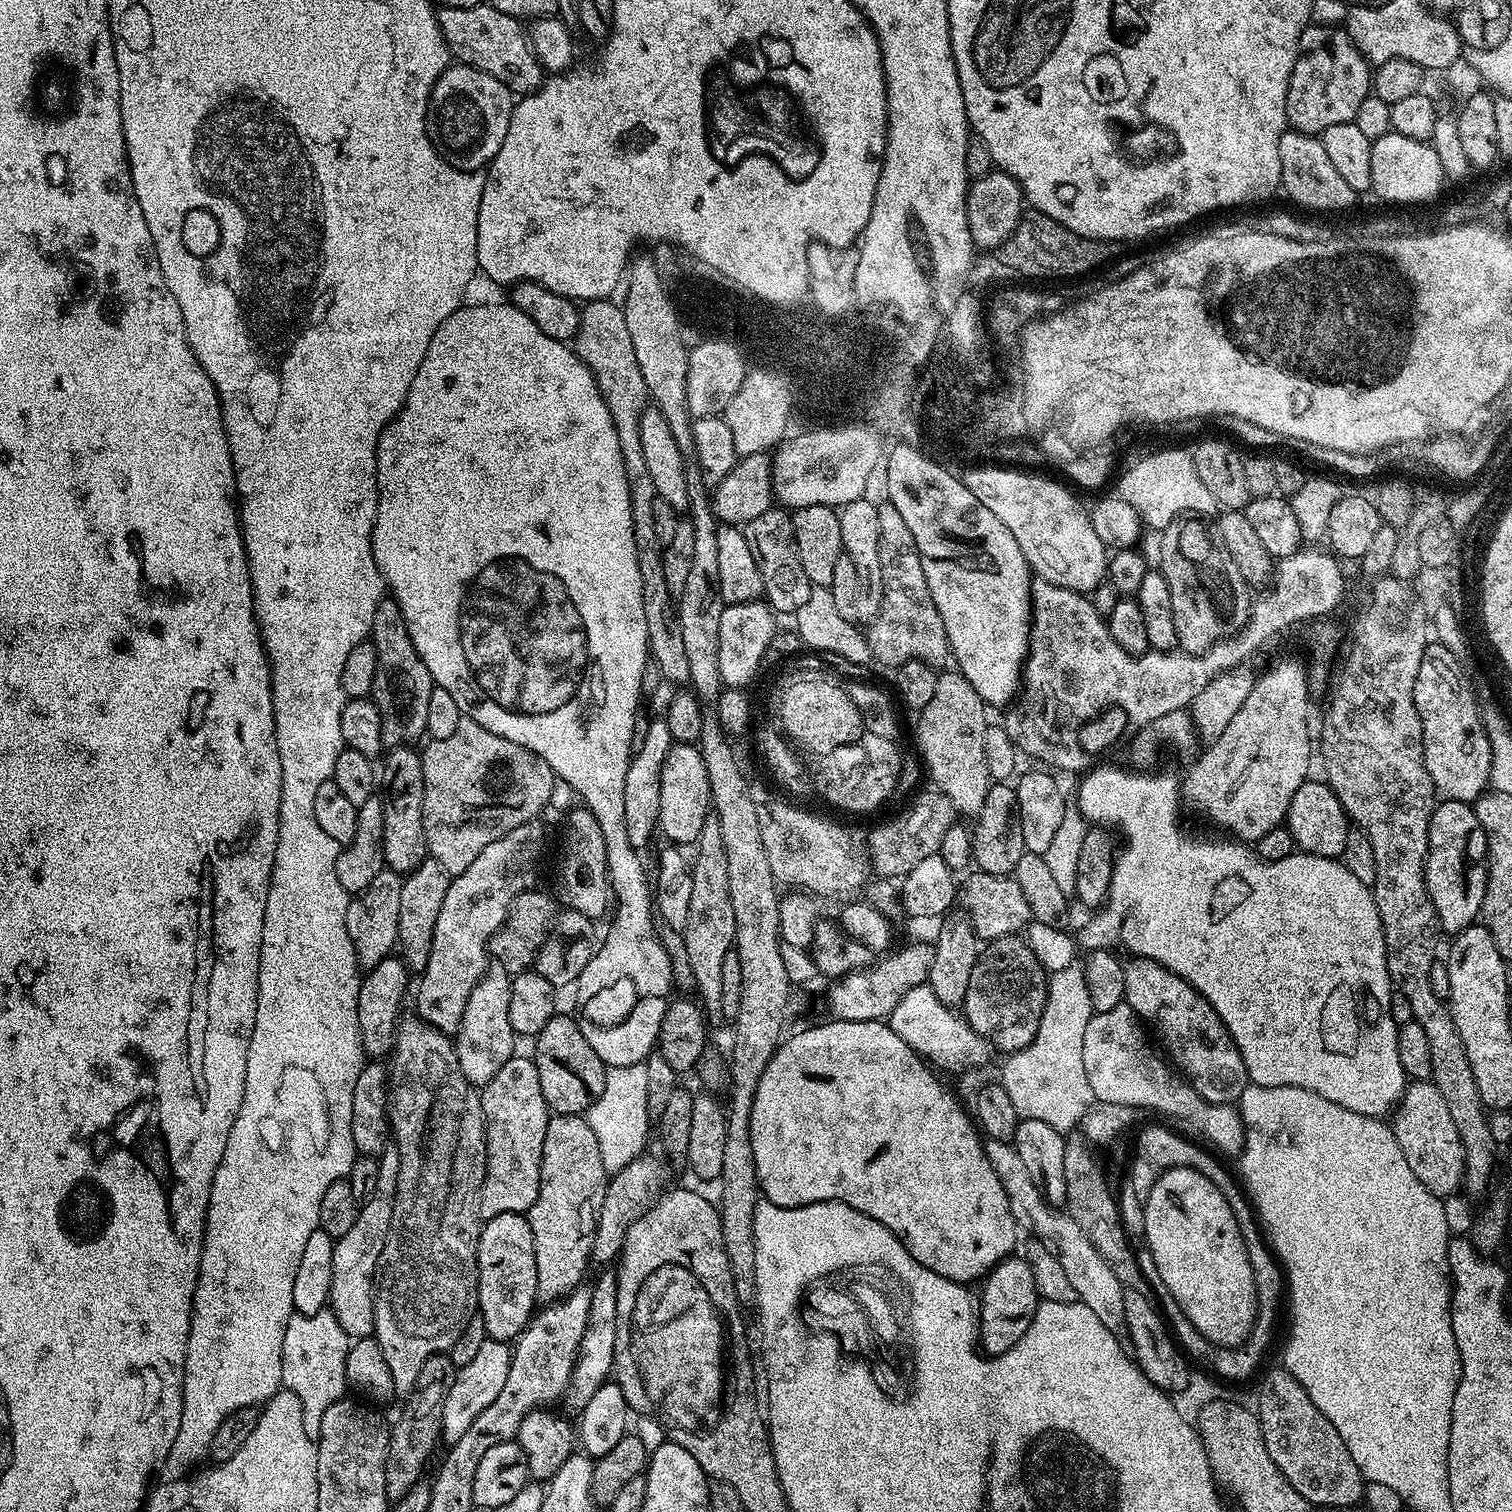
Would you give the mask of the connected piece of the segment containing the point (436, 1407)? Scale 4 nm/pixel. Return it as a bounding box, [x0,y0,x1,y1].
[386,1354,456,1502]

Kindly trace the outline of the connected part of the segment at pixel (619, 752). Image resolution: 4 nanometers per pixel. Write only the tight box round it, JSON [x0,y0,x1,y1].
[372,302,674,1067]

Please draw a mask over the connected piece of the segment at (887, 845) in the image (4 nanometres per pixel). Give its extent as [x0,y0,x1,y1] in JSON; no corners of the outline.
[866,790,957,878]

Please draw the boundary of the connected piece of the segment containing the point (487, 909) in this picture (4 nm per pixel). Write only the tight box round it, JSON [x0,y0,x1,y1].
[415,822,544,1034]

